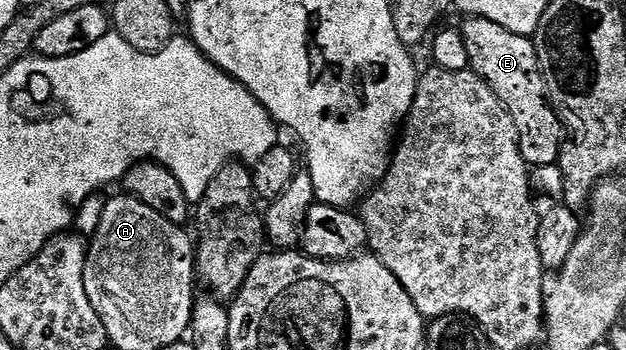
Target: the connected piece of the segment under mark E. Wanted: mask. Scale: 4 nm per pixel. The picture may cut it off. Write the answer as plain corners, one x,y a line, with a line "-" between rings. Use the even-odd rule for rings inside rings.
473,17
461,21
460,30
470,58
469,70
475,71
490,86
512,117
524,161
531,168
555,166
564,146
564,128
546,95
533,38
512,33
504,25
496,25
496,21

